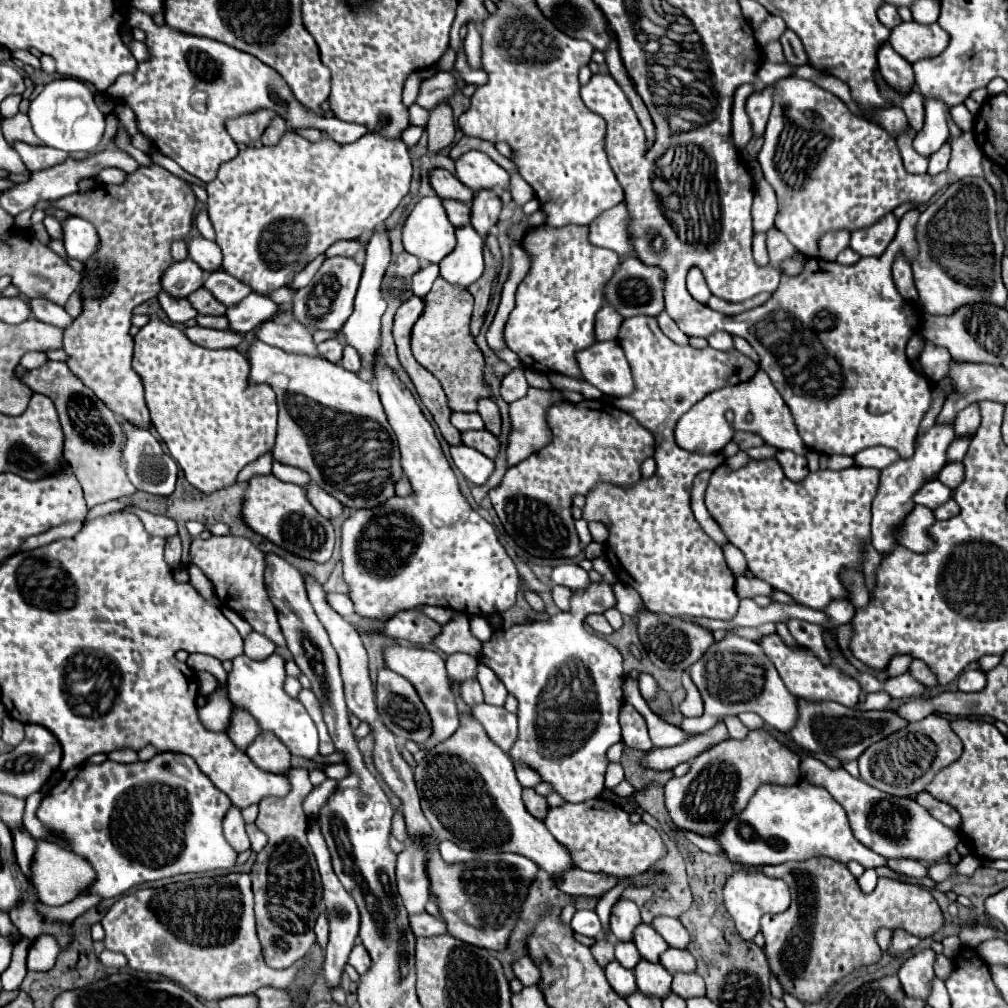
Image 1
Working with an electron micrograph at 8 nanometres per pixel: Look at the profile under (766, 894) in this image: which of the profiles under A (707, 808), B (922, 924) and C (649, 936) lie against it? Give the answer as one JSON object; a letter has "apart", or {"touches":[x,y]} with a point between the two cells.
{"A":"apart","B":{"touches":[790,896]},"C":"apart"}

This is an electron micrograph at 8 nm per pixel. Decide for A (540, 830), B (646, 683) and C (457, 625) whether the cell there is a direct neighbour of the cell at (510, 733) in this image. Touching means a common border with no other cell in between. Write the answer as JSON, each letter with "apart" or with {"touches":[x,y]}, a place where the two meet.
{"A":{"touches":[486,732]},"B":"apart","C":"apart"}

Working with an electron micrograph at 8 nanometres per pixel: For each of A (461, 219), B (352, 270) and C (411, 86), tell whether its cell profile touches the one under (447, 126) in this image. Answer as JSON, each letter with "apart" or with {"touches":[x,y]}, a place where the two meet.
{"A":"apart","B":"apart","C":"apart"}

